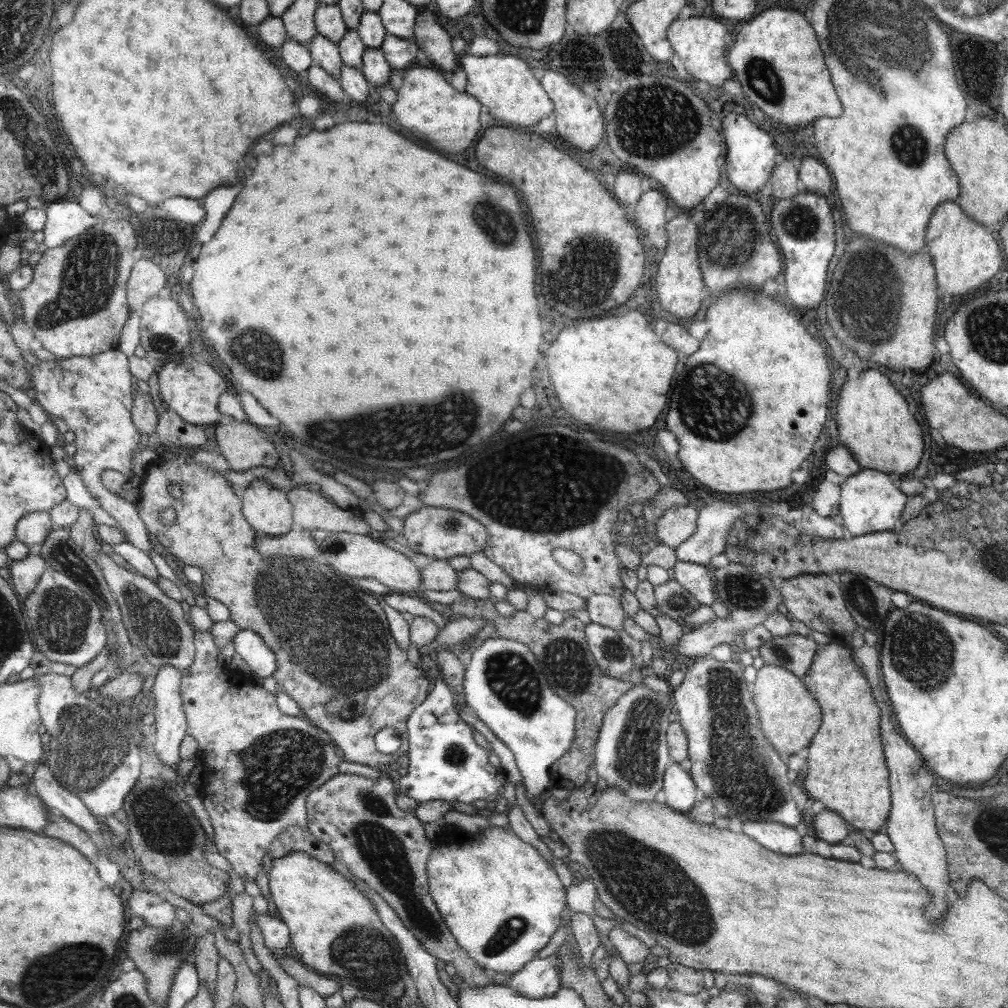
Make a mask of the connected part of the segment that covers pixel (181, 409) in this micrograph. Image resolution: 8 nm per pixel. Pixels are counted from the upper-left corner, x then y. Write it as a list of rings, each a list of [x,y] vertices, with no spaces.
[[[192,356],[192,358],[172,361],[157,372],[160,397],[171,411],[190,424],[217,425],[222,420],[222,415],[220,416],[220,410],[218,410],[220,394],[226,394],[229,391],[226,388],[230,388],[230,380],[226,380],[226,376],[222,376],[222,372],[214,368],[214,364],[198,364],[198,362],[188,362],[188,360],[196,360],[196,358]]]

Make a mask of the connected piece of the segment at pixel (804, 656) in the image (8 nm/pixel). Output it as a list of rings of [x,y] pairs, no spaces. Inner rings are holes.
[[[806,636],[772,637],[758,648],[765,665],[789,669],[802,680],[813,667],[820,646]]]

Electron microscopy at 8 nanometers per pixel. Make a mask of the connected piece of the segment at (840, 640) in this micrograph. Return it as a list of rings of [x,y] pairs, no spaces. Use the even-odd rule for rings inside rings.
[[[802,574],[784,579],[779,594],[783,599],[783,610],[790,619],[806,624],[811,631],[826,634],[834,643],[855,650],[865,645],[865,629],[852,619],[846,609],[841,586],[832,580],[830,574]]]

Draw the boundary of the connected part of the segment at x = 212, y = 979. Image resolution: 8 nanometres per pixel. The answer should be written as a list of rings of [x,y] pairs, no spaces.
[[[206,932],[198,936],[198,942],[194,946],[194,964],[201,986],[208,986],[212,999],[216,996],[217,966],[220,958],[214,934]]]

